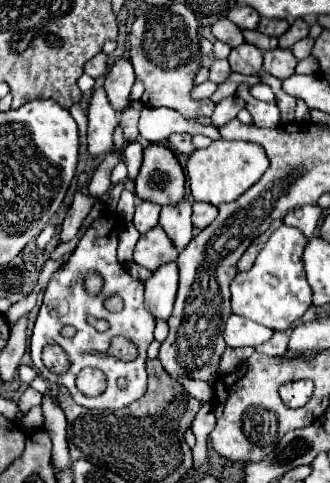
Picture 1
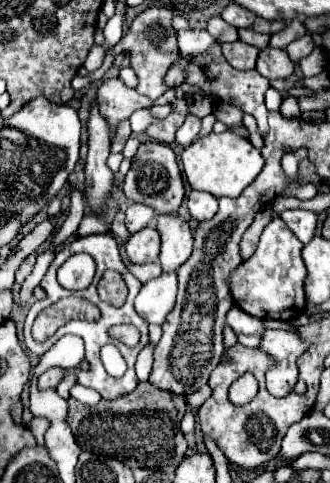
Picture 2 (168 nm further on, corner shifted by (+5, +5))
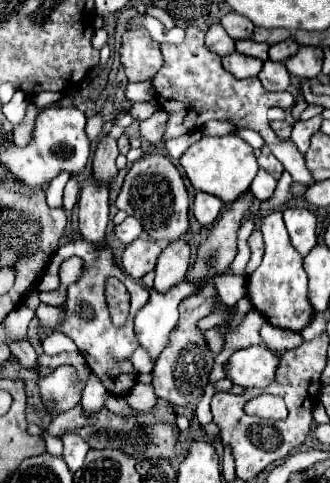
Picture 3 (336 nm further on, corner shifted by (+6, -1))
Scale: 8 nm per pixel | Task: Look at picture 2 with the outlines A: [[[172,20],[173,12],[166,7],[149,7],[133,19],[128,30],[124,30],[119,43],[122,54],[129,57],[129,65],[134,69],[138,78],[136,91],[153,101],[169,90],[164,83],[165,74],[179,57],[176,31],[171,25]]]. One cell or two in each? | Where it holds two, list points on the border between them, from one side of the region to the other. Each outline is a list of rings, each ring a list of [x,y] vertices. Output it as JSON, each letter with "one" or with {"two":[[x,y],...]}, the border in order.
{"A":"one"}

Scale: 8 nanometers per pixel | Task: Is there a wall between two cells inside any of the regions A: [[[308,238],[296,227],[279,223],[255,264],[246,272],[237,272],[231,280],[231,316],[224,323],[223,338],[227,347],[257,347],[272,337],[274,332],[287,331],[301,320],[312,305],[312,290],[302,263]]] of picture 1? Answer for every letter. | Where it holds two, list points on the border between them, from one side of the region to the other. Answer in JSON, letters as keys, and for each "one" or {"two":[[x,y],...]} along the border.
{"A":{"two":[[232,314],[245,316],[274,331]]}}

